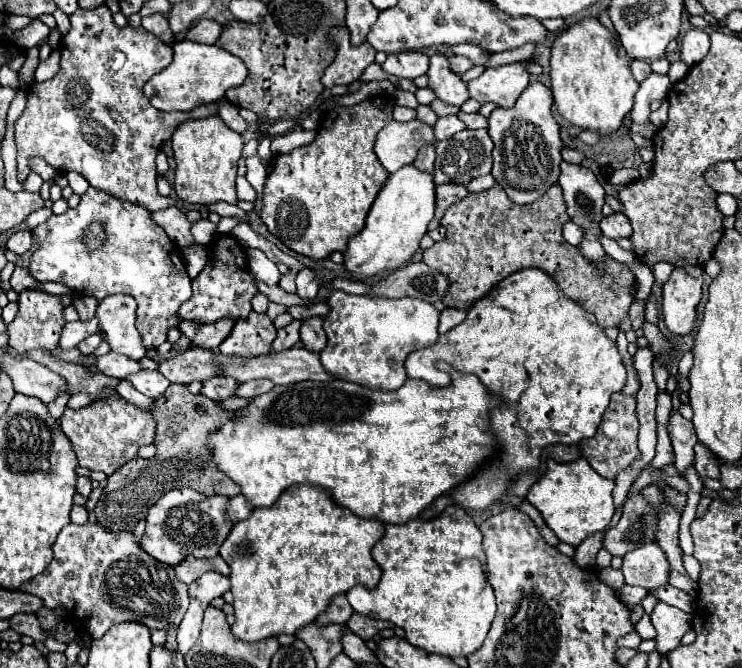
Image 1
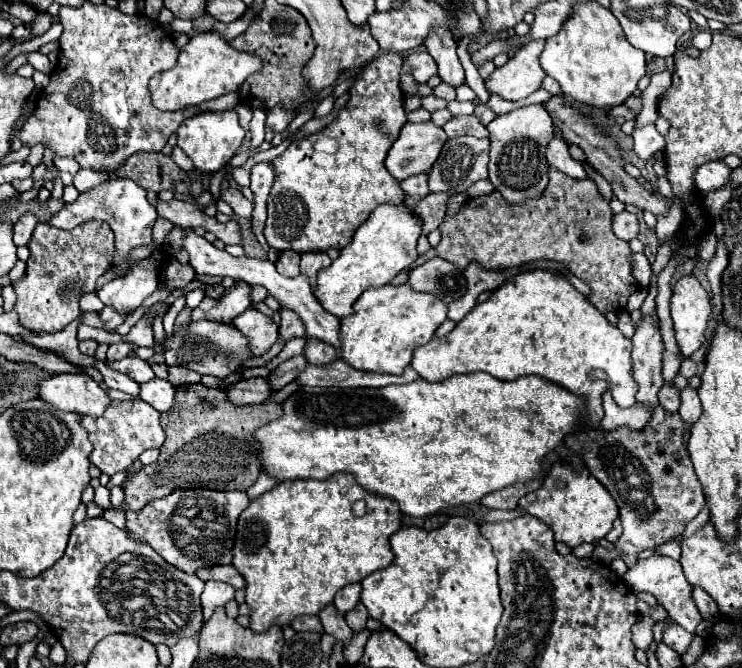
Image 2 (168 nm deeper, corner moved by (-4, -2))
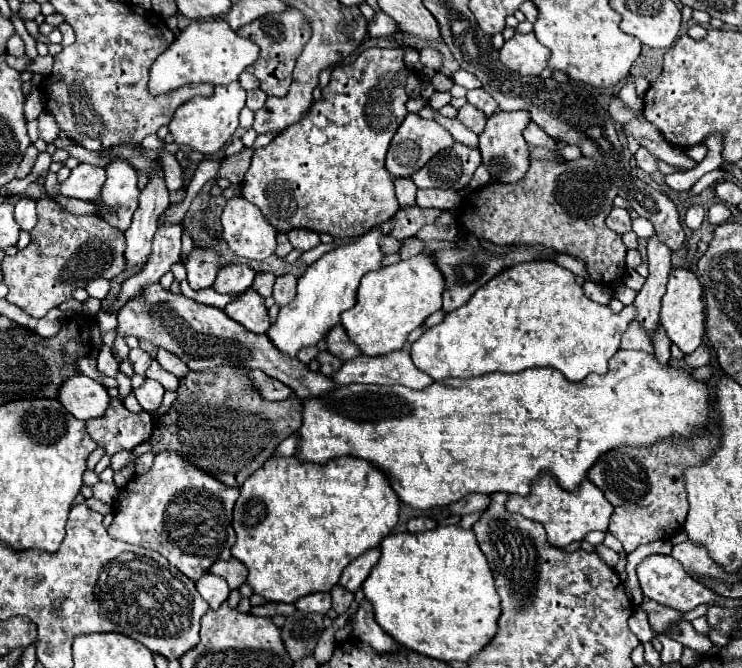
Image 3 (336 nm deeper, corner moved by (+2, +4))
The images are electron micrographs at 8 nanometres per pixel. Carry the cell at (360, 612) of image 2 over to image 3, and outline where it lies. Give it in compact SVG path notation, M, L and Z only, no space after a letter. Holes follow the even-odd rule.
M335 585L335 587L331 589L331 597L333 597L333 609L335 609L339 615L347 613L349 607L351 607L351 603L355 601L355 595L353 595L351 591L339 587L339 585Z

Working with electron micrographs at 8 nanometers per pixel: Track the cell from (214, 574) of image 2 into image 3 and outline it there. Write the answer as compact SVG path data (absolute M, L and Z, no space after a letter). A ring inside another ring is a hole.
M231 557L229 561L213 563L209 573L223 577L231 589L239 589L247 579L247 567L241 561L237 561L235 557Z

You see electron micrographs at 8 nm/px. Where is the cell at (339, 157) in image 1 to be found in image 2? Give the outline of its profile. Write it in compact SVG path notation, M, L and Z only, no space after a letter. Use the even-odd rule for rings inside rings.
M381 53L377 59L367 63L349 87L349 101L337 117L319 133L293 139L291 145L271 161L275 181L267 199L267 223L263 231L269 247L277 251L293 249L297 253L327 251L329 247L343 249L351 243L357 227L365 223L379 205L403 205L405 193L399 187L399 181L393 179L385 167L387 151L399 137L401 127L407 123L407 113L403 109L405 95L399 87L401 63L399 53Z

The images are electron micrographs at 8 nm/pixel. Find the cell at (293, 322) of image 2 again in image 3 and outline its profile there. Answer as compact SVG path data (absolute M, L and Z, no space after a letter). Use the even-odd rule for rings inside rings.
M281 275L277 277L275 281L275 287L273 287L273 299L279 307L285 307L289 305L289 301L293 301L295 297L295 287L297 287L297 277L295 275Z

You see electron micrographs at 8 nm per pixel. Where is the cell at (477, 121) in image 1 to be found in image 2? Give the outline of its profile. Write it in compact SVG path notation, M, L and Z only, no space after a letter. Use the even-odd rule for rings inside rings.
M477 103L477 105L475 105L475 115L481 119L483 125L489 125L489 123L497 117L485 103Z

